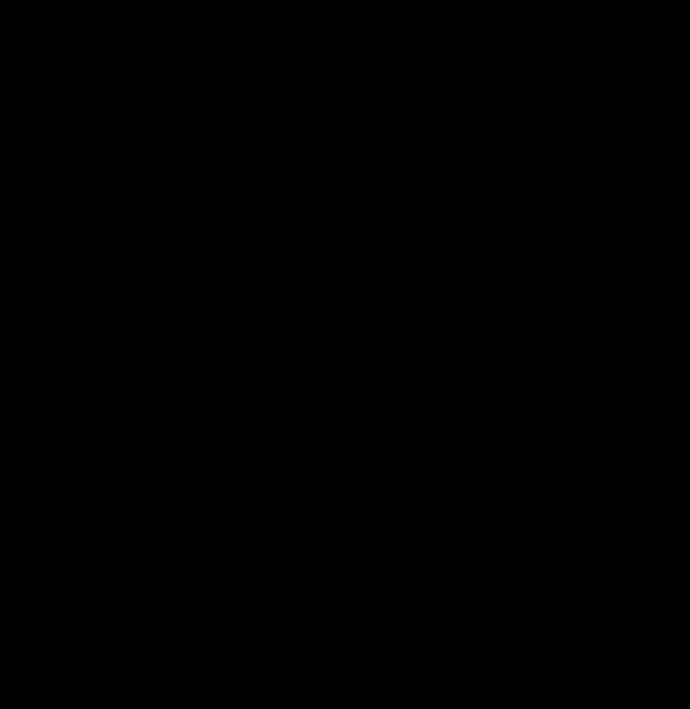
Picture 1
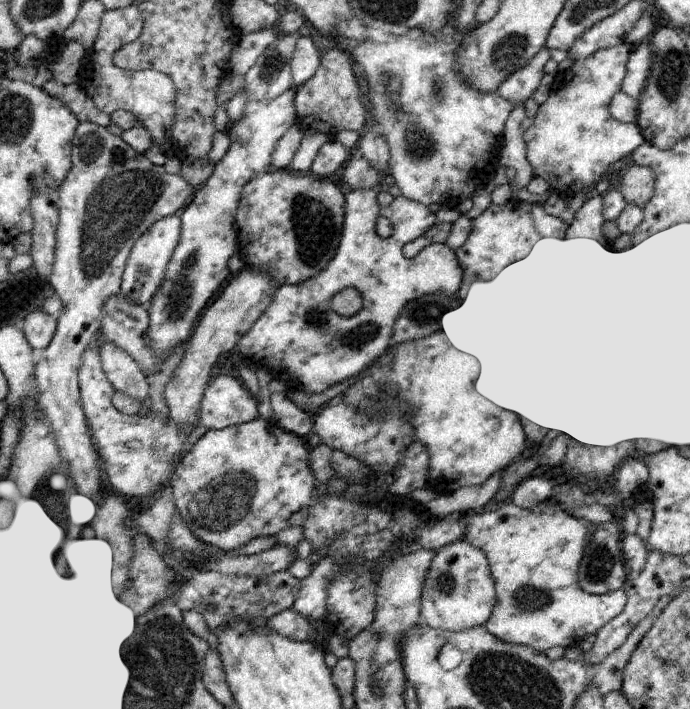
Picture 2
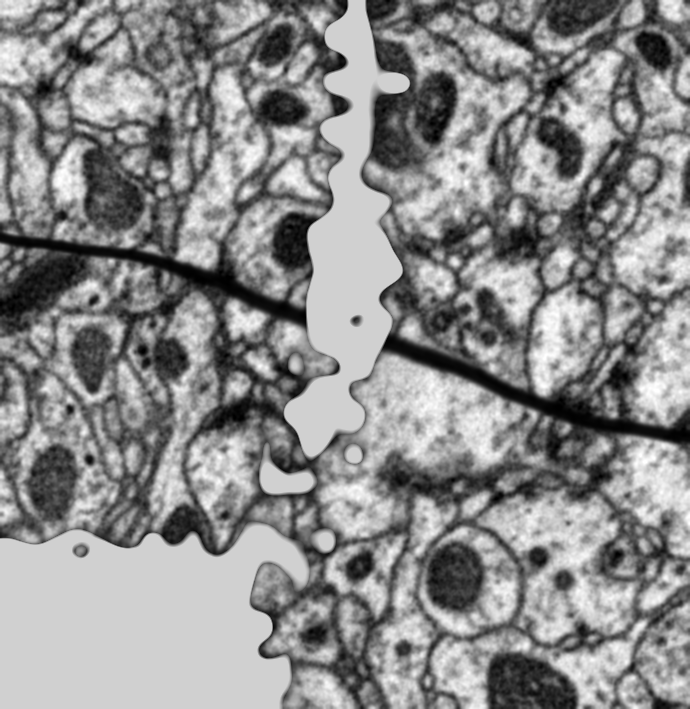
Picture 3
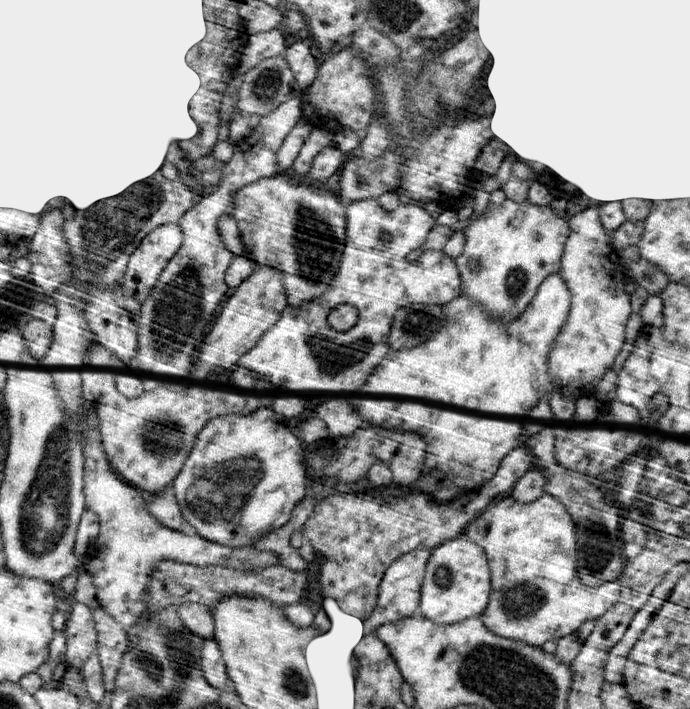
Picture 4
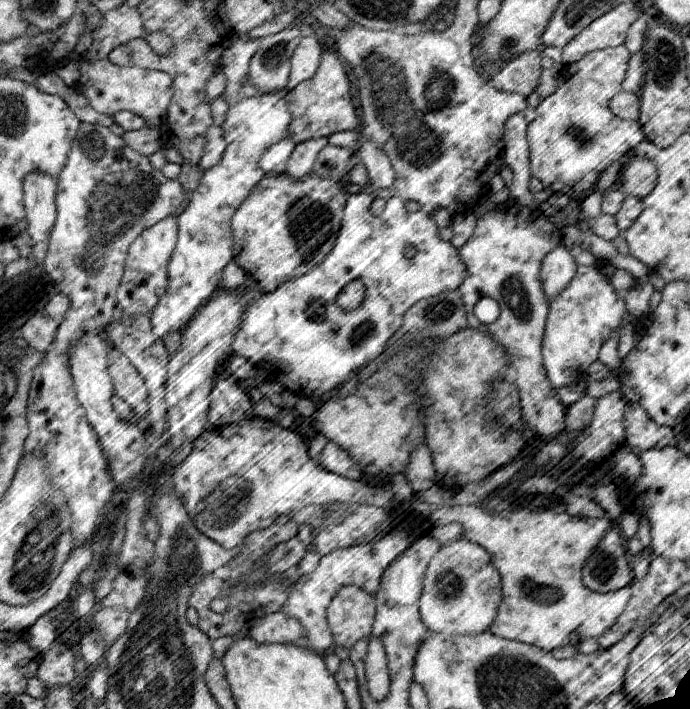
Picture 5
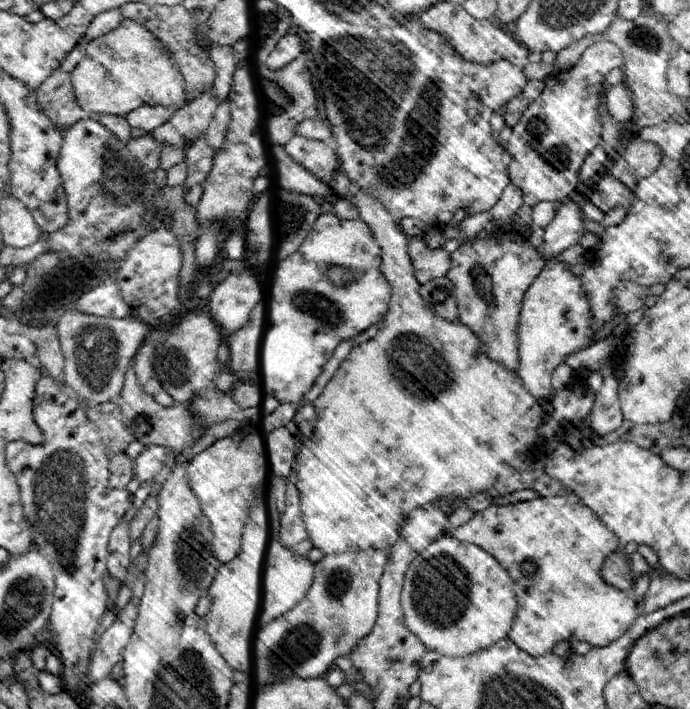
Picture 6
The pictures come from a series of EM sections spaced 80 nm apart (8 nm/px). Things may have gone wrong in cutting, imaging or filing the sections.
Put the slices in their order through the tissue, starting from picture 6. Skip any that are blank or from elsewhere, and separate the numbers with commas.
6, 3, 5, 2, 4

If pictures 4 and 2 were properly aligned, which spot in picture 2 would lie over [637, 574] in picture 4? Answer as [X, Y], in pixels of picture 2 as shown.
[636, 584]

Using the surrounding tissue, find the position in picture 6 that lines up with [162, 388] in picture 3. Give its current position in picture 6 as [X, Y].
[171, 397]

